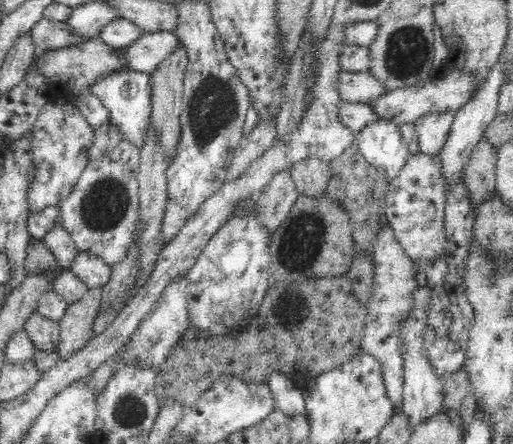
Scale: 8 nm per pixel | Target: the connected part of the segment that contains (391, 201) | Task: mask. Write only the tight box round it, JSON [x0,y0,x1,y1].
[385,154,448,260]

